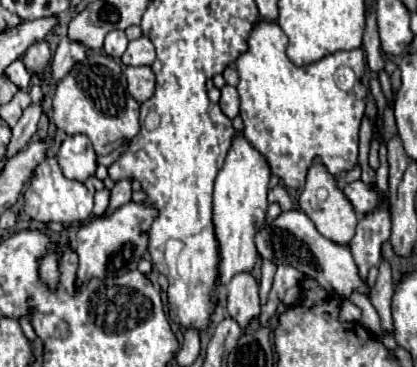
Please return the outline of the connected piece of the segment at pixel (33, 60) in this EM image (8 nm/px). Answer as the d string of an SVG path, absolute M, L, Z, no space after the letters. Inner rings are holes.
M42 42L42 44L32 44L24 54L22 62L30 74L42 74L42 70L50 64L50 58L52 58L50 48L46 42Z

